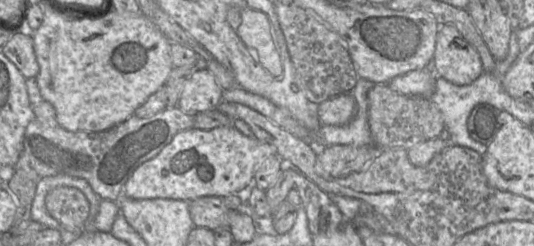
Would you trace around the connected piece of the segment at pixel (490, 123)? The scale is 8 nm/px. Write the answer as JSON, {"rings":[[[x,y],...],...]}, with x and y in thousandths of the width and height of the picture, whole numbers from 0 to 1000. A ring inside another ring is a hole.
{"rings":[[[912,419],[891,427],[875,496],[880,557],[908,589],[918,585],[933,537],[934,455],[936,447]]]}

